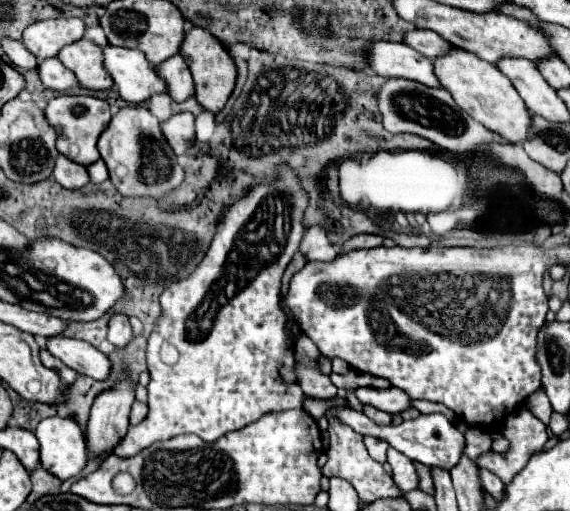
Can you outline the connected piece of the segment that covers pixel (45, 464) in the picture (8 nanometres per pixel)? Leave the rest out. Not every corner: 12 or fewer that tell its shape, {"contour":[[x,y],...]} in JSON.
{"contour":[[43,419],[35,429],[41,467],[67,481],[87,465],[75,421]]}

